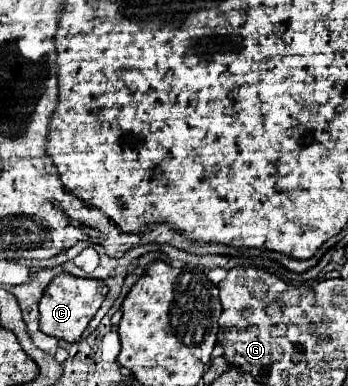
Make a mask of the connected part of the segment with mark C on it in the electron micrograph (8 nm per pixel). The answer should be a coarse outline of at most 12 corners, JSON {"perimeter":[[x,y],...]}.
{"perimeter":[[57,274],[39,302],[39,330],[77,342],[99,310],[103,280]]}

